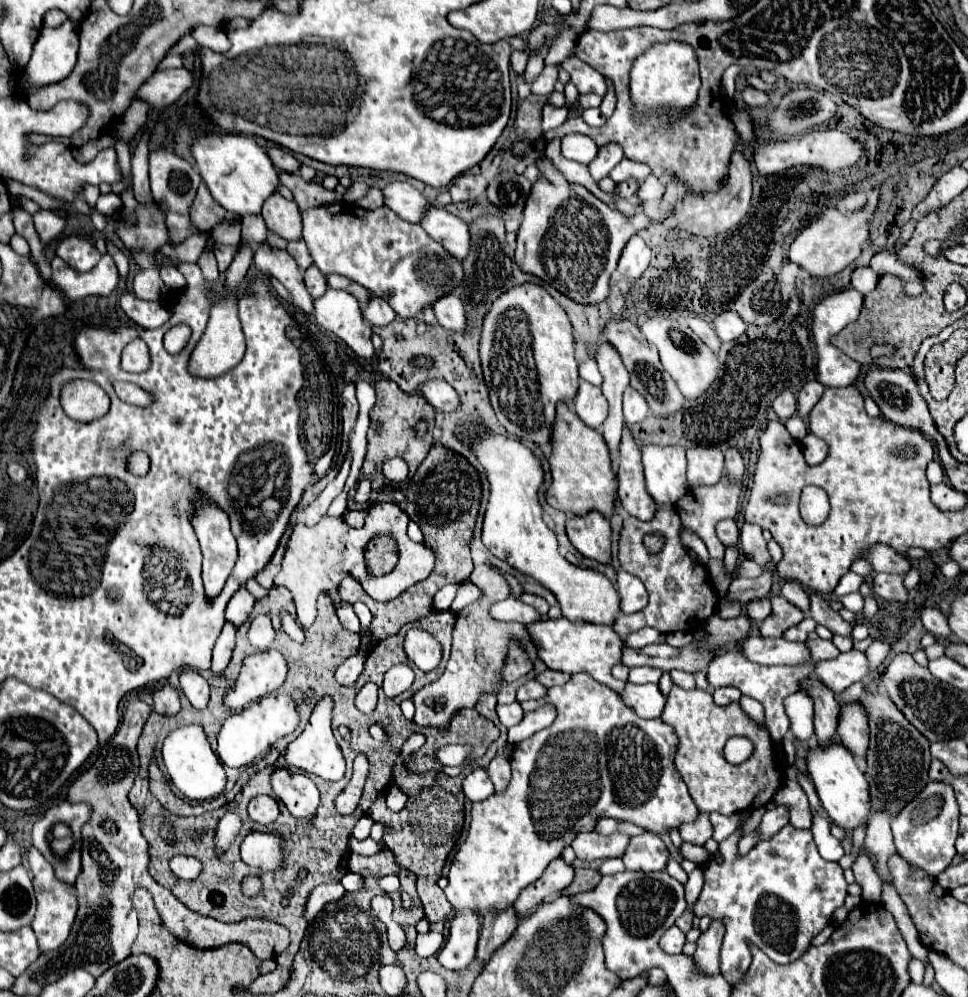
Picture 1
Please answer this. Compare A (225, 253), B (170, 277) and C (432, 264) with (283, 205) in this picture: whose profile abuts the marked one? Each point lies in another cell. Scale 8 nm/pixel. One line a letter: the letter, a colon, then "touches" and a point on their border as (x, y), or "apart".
A: apart
B: apart
C: touches (302, 225)

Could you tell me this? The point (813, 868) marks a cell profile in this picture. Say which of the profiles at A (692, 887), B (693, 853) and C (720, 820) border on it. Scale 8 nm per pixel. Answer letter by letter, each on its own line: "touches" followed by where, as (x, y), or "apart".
A: touches (702, 884)
B: touches (705, 861)
C: touches (733, 831)

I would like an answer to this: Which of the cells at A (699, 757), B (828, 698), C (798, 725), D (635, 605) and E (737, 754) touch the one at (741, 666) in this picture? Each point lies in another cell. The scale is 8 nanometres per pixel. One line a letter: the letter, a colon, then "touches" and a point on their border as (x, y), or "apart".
A: touches (769, 735)
B: touches (804, 680)
C: touches (785, 711)
D: apart
E: apart

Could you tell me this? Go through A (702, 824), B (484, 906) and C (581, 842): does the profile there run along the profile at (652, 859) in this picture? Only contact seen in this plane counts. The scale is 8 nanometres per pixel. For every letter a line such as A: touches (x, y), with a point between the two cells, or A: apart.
A: apart
B: touches (652, 832)
C: touches (626, 848)

